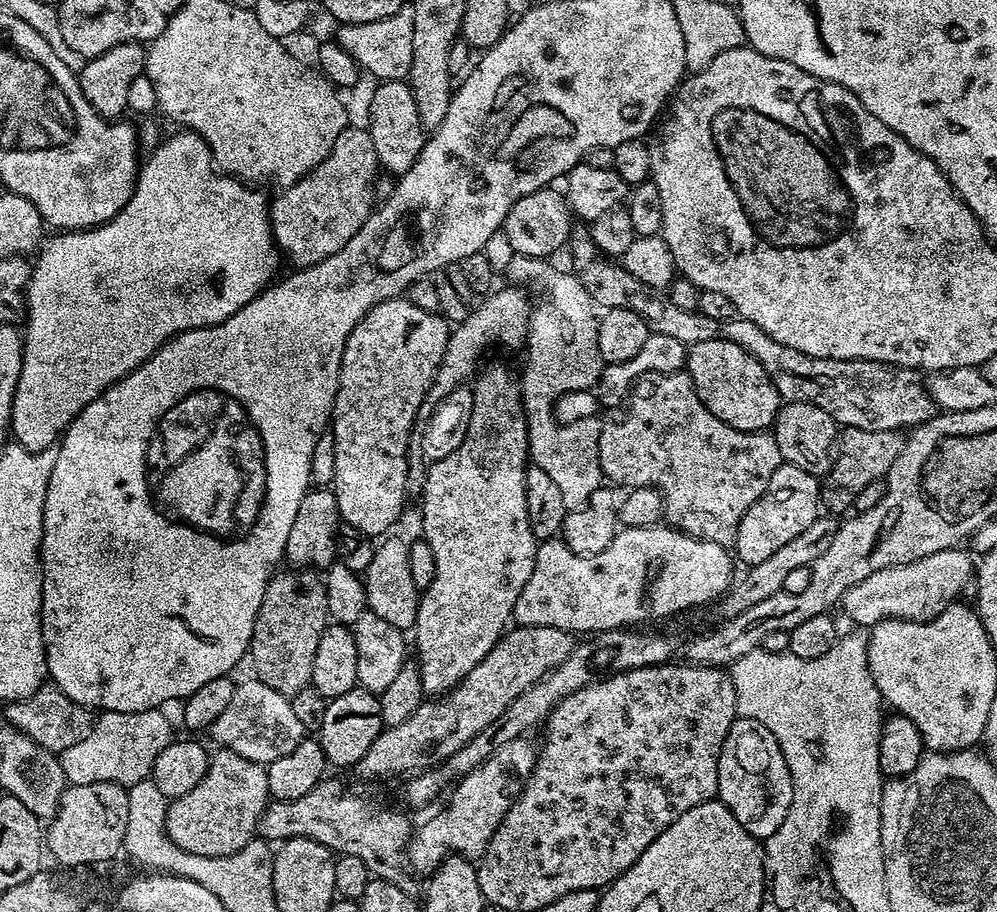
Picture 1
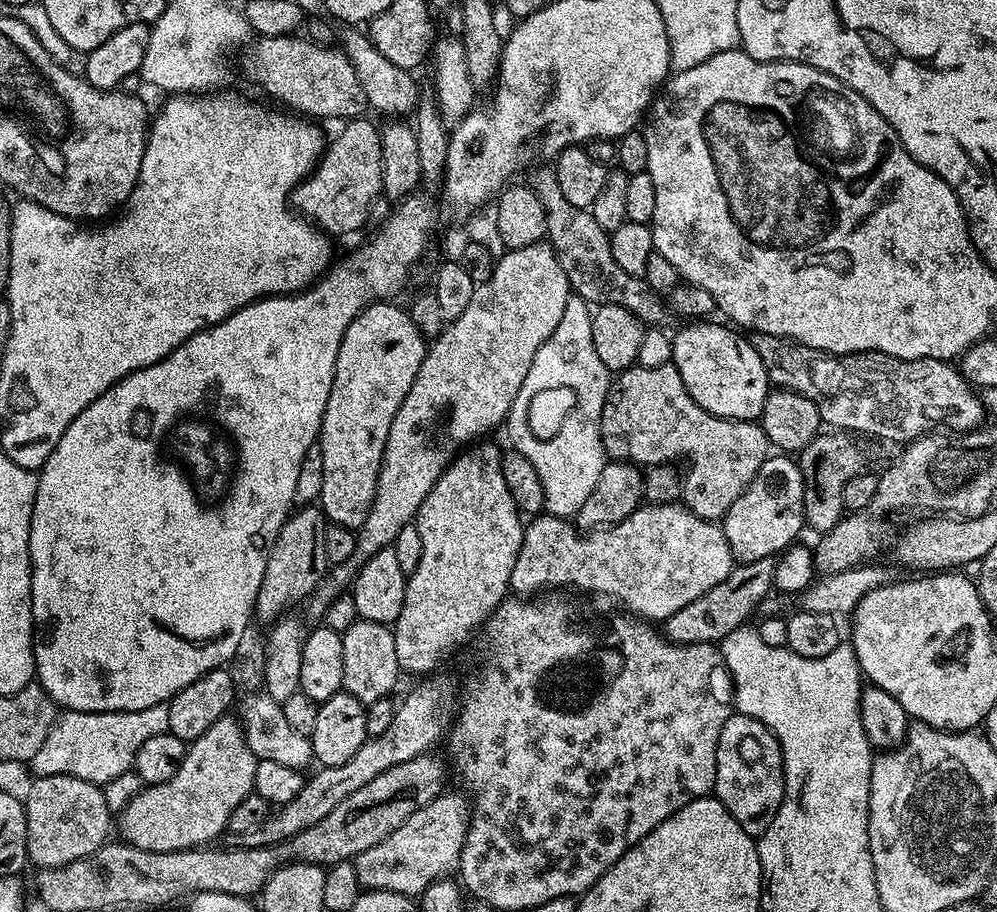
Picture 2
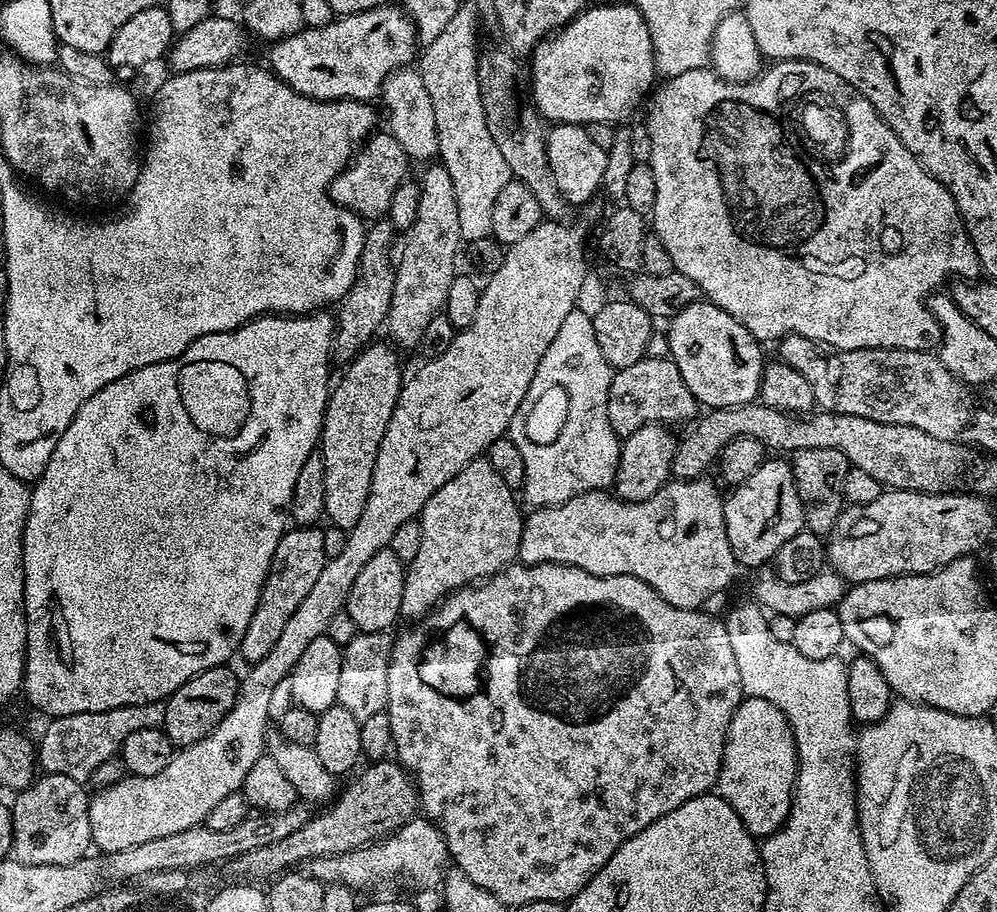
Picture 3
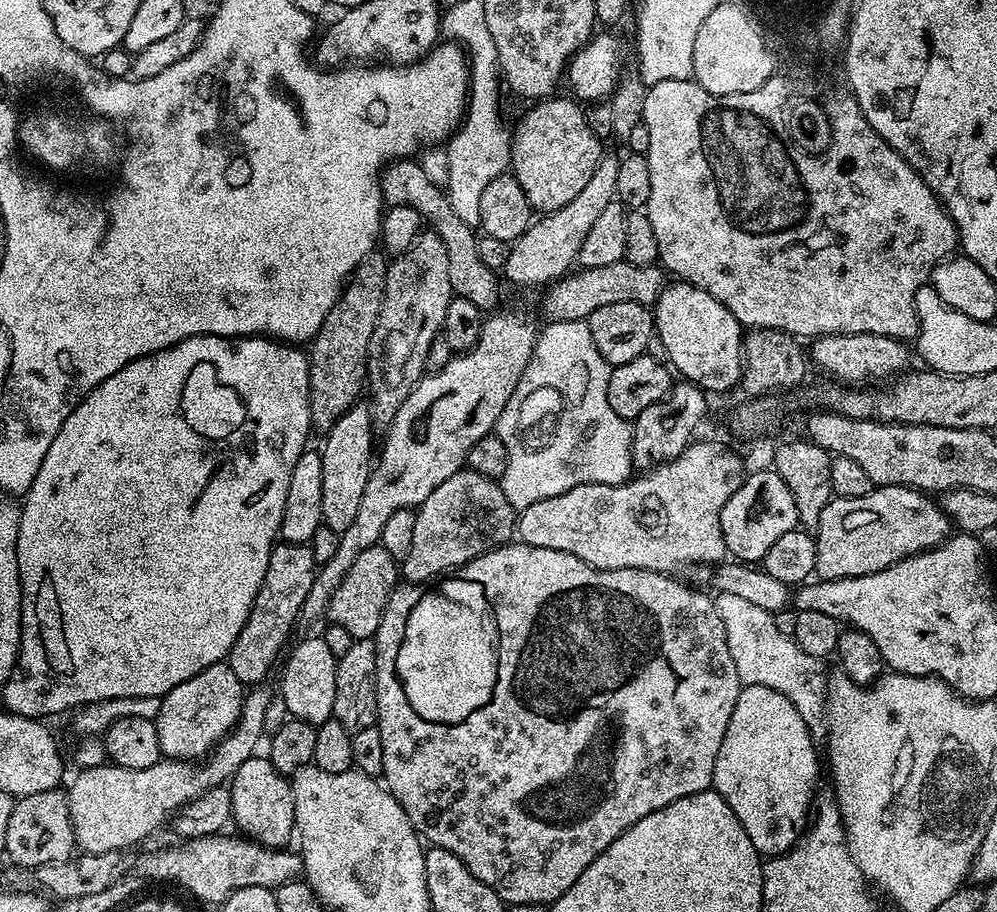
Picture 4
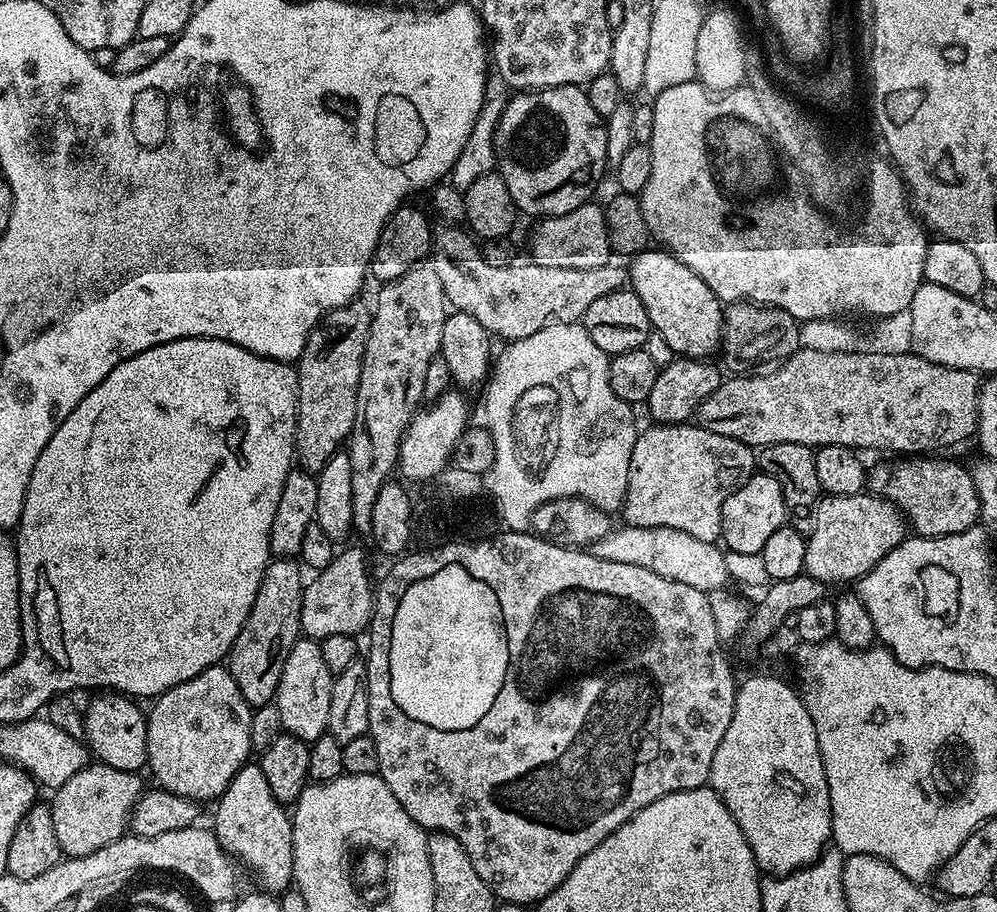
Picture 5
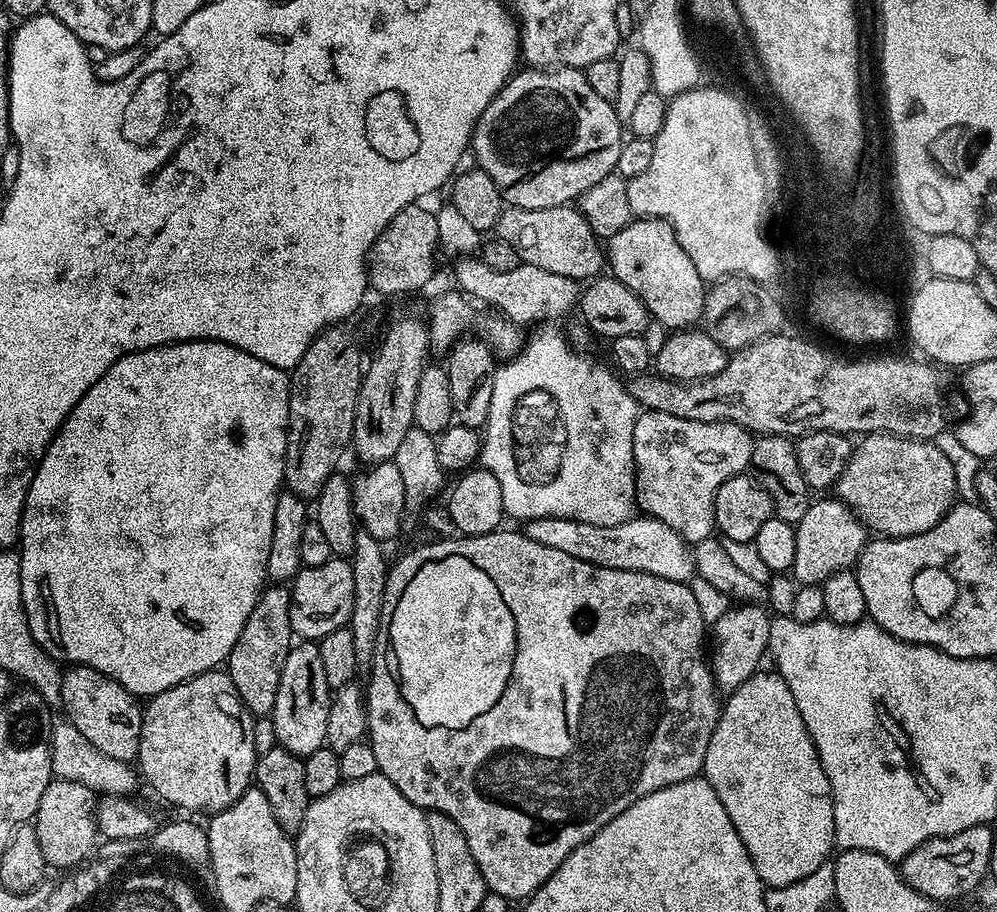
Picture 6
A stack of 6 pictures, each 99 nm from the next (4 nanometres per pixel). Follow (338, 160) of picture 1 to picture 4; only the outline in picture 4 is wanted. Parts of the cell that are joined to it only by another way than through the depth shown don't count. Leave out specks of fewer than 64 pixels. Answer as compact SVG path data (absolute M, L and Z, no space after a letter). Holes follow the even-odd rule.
M412 158L402 160L394 160L387 165L380 174L380 199L388 206L406 206L407 204L414 210L418 210L421 221L428 220L431 227L440 236L442 245L446 246L447 265L449 266L450 286L453 293L462 298L470 298L470 302L474 302L474 306L478 306L482 310L492 310L497 307L496 304L500 300L500 284L497 273L490 270L490 266L486 266L486 262L482 262L482 258L478 258L478 250L475 243L468 244L468 235L473 234L474 228L468 224L464 224L461 218L455 214L453 207L448 201L445 189L434 186L434 182L430 182L430 178L426 178L422 166Z

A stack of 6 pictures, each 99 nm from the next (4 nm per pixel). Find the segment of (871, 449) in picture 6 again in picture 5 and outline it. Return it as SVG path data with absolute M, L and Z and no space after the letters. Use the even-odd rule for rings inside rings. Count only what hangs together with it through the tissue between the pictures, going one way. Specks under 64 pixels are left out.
M912 456L892 466L878 464L871 467L868 472L869 489L899 508L919 536L940 537L975 527L981 504L971 471L948 460L934 459L932 456Z

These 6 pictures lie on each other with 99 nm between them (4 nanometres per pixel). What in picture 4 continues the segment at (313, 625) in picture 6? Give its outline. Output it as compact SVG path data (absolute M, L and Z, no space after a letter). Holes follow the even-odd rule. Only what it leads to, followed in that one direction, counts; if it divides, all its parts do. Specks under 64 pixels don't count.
M380 543L370 546L370 550L362 550L350 570L346 570L346 578L334 590L328 603L327 619L333 624L348 630L354 640L373 639L378 630L378 622L382 622L382 610L386 610L386 602L398 583L398 561Z

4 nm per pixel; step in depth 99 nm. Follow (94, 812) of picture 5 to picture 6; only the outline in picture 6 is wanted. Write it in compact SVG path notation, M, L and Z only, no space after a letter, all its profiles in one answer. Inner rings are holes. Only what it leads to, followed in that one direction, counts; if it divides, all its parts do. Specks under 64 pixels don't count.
M53 778L48 783L42 794L42 802L38 802L34 827L38 834L38 844L42 846L42 858L46 858L49 869L75 869L83 865L88 860L87 856L94 852L98 844L98 829L94 815L97 803L97 793L82 786L82 782Z

